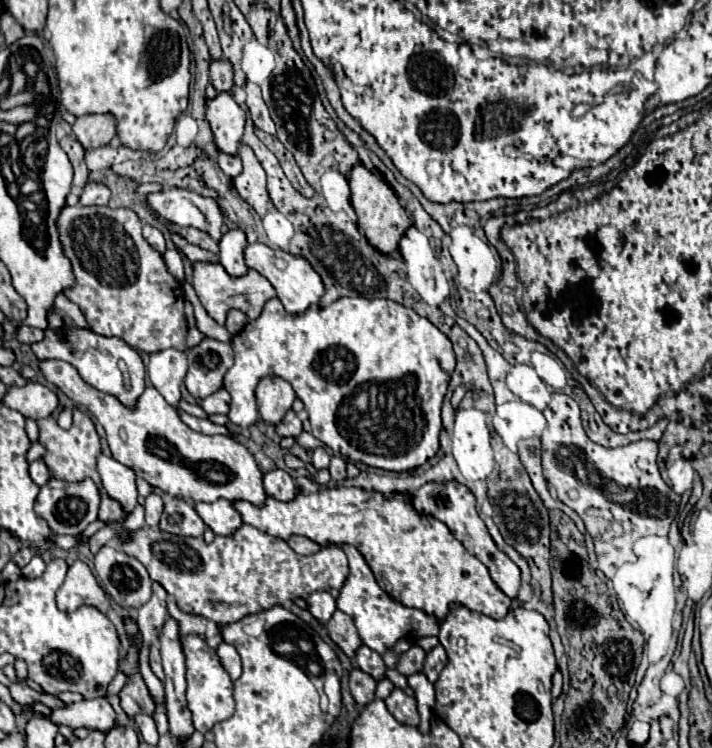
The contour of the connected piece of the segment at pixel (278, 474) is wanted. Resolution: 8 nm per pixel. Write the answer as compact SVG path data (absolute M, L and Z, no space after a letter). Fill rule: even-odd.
M280 468L276 470L270 470L262 476L262 484L264 484L264 492L268 496L274 496L278 500L292 500L296 494L298 494L298 486L294 484L292 476Z

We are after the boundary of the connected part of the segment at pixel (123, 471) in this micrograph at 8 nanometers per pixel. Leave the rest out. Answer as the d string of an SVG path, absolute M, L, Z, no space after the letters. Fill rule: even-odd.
M110 456L98 458L98 472L110 498L118 500L124 510L132 512L136 506L136 476L134 472Z

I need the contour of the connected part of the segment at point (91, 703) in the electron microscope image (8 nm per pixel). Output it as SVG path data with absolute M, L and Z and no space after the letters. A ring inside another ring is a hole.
M106 698L80 700L74 704L66 704L62 708L54 708L50 716L44 716L40 712L32 712L32 716L48 718L54 724L64 724L70 728L84 726L88 730L100 730L100 732L108 732L116 726L116 712L112 710Z

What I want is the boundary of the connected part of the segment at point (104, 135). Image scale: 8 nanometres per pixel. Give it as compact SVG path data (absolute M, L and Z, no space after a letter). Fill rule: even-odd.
M112 114L80 116L74 122L74 134L86 150L104 146L116 136L116 118Z

